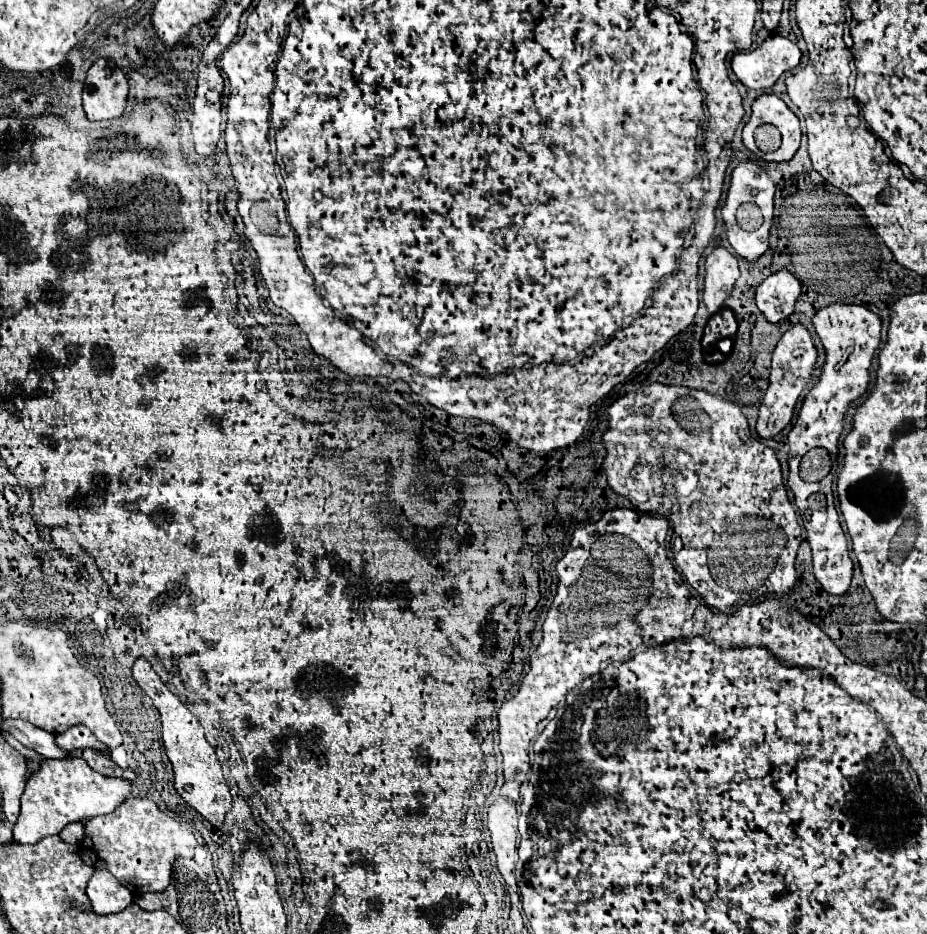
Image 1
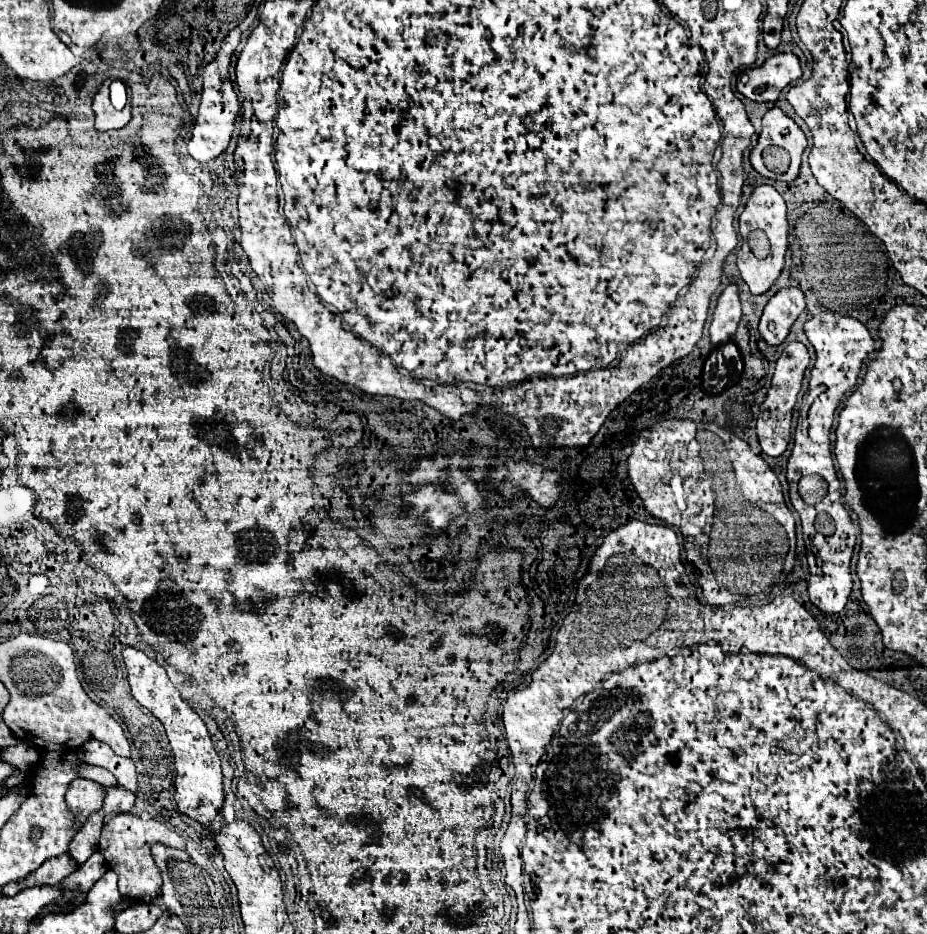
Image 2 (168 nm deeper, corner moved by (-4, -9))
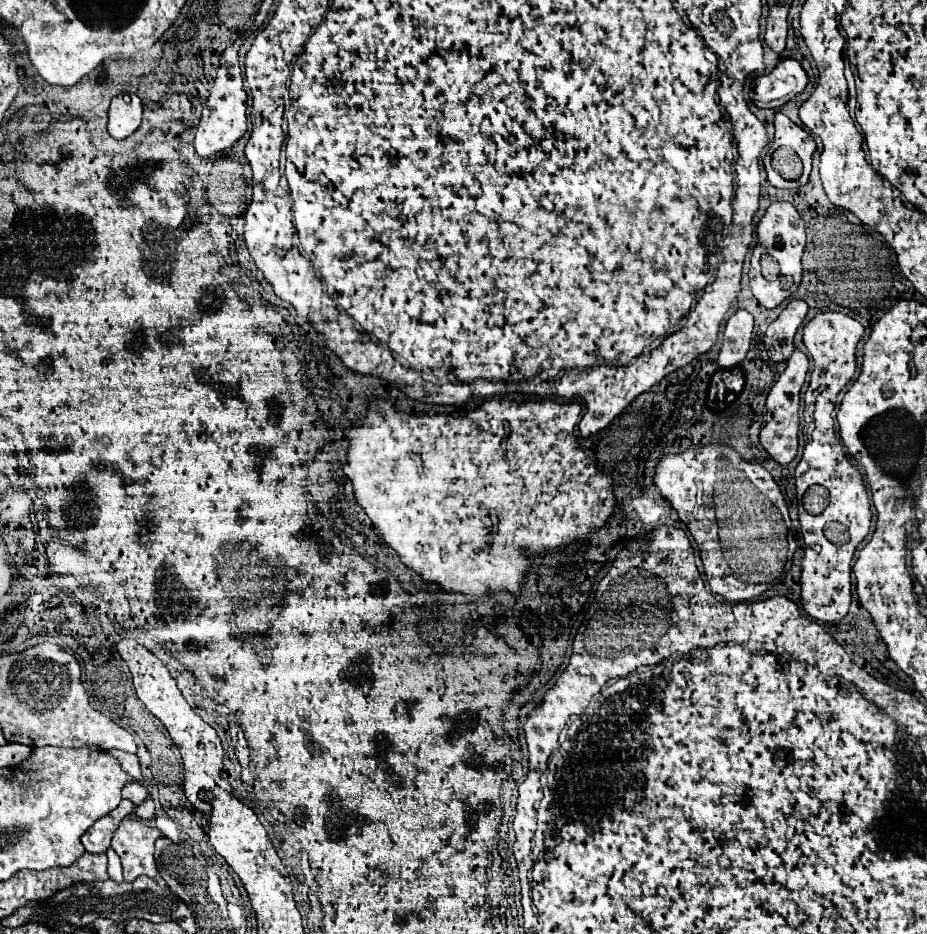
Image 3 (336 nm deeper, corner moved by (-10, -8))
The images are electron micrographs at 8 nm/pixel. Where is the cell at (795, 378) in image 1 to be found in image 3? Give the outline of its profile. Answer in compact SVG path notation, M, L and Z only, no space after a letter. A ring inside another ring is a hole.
M794 350L790 360L786 362L786 370L780 374L776 384L772 386L764 412L762 412L762 430L760 430L760 444L770 454L772 460L778 464L790 464L798 452L798 406L800 406L800 388L804 386L806 372L808 372L808 358L804 352Z

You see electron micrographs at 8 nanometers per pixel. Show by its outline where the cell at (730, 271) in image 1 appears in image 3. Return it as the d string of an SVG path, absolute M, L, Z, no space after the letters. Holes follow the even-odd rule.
M738 310L728 322L724 330L724 344L718 356L718 364L724 370L732 370L746 360L746 354L752 344L752 328L754 318L746 310Z

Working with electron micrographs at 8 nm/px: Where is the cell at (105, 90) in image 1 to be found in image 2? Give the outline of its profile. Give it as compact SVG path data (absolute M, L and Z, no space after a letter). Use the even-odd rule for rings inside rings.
M106 79L106 81L100 85L100 89L96 91L94 101L92 101L92 109L94 109L94 113L96 113L96 129L98 129L98 131L122 129L122 127L130 121L130 107L124 107L122 111L116 111L116 109L110 105L108 85L110 85L110 81Z

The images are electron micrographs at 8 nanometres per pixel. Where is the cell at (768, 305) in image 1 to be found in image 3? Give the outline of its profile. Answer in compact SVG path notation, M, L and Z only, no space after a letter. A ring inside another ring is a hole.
M792 300L780 318L772 322L764 334L764 348L772 362L784 362L790 358L794 350L794 334L798 326L804 322L808 312L808 304L804 300Z

